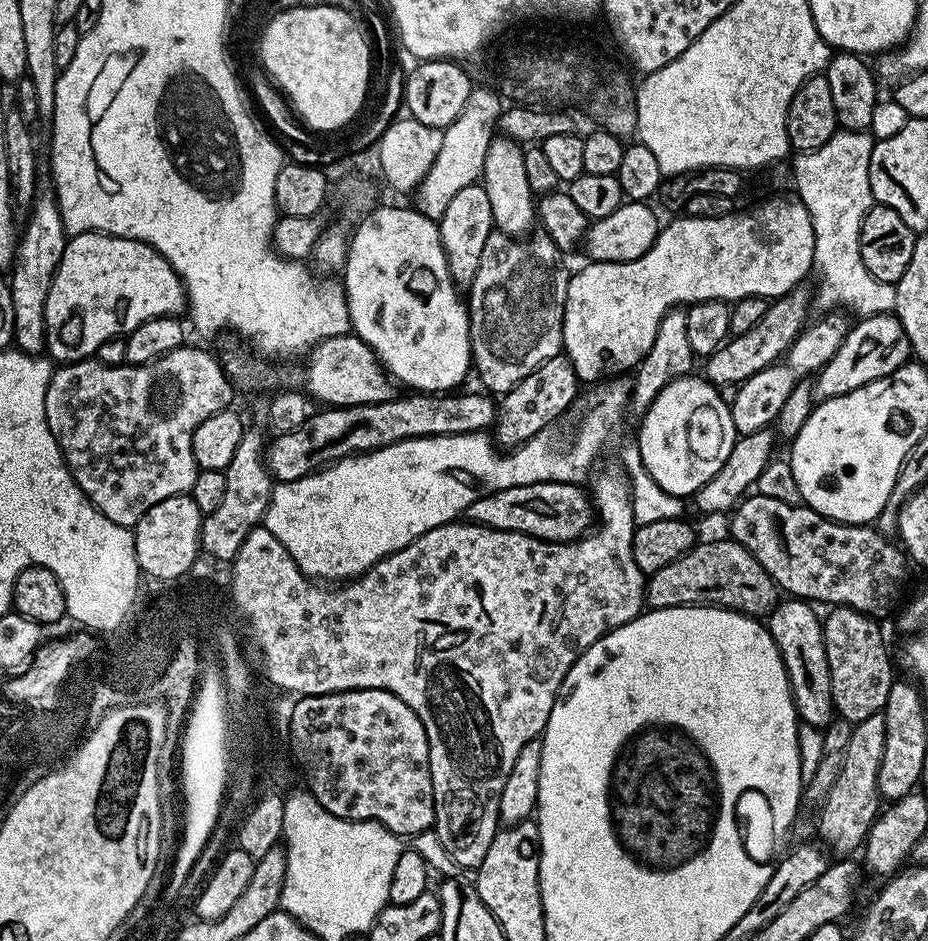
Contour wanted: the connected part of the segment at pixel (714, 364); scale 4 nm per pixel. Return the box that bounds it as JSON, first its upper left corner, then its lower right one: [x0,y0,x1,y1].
[702,286,814,385]

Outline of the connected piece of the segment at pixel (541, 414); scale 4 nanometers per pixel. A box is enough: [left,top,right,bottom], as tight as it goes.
[494,354,582,449]

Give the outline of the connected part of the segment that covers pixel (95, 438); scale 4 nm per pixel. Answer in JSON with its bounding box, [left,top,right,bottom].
[46,348,234,529]

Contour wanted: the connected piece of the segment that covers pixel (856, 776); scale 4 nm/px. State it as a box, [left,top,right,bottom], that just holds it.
[819,712,886,854]

